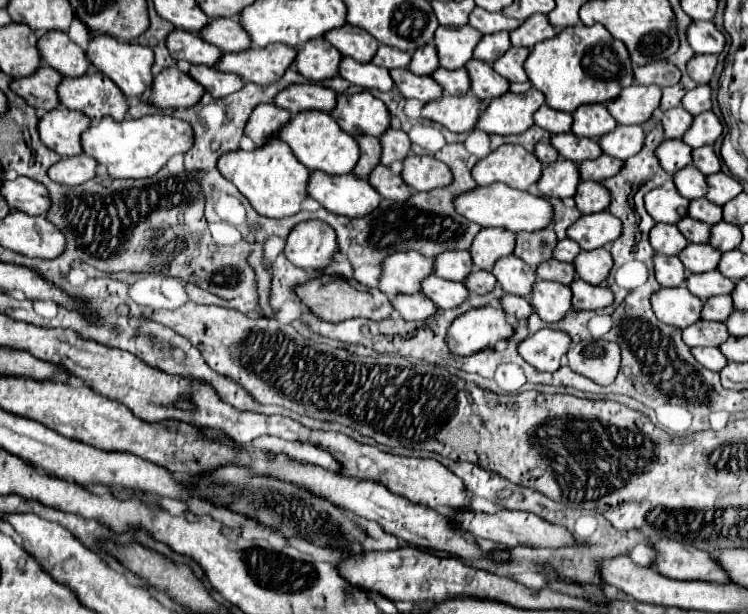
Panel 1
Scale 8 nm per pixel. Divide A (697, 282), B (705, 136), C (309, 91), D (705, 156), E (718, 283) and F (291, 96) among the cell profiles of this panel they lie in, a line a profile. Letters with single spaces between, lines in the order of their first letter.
A E
B
C F
D

